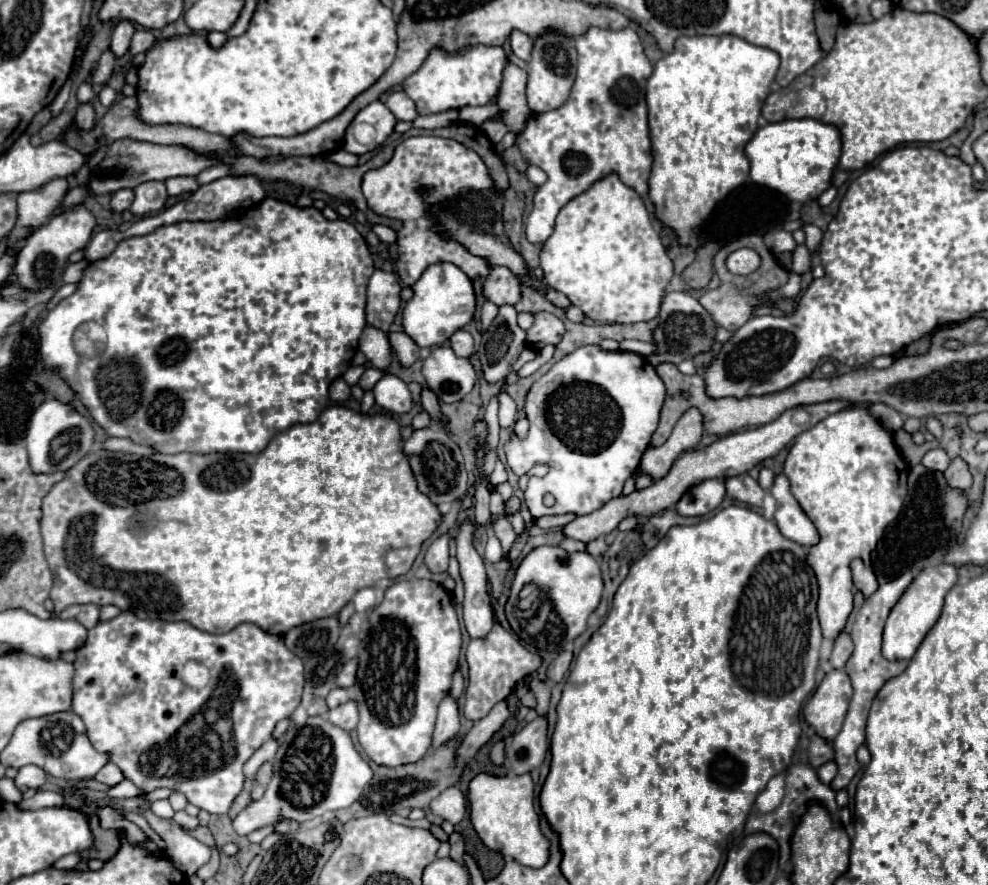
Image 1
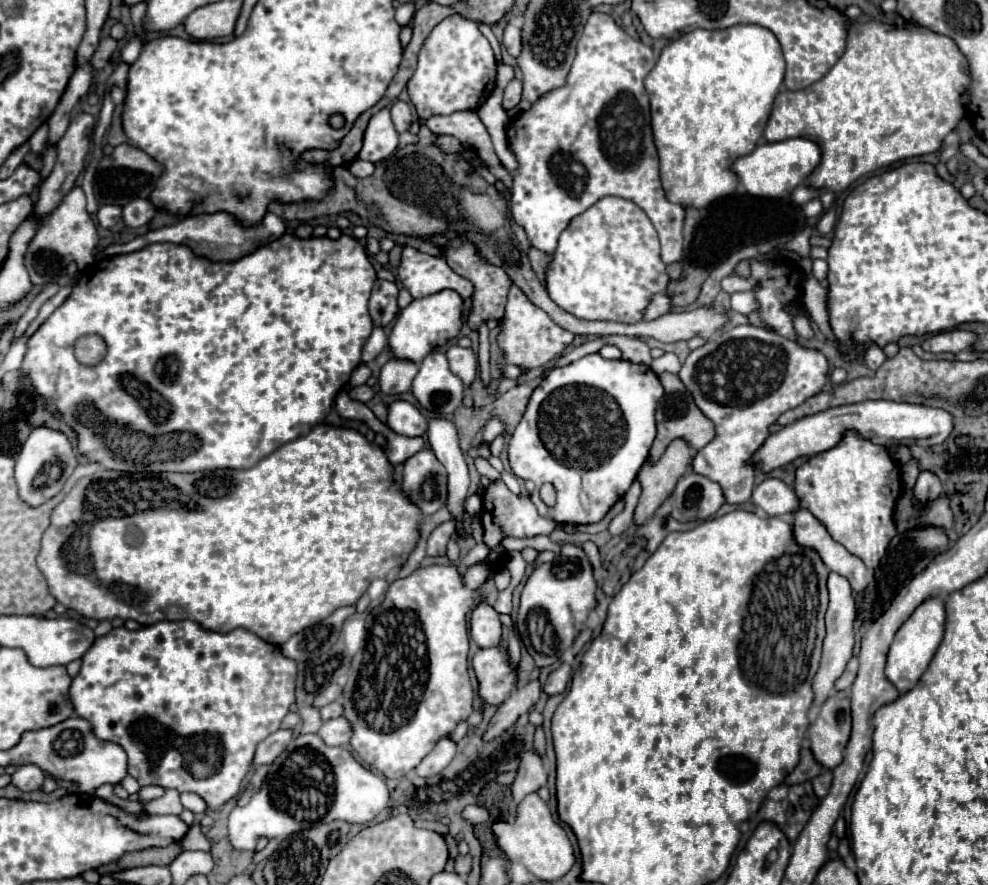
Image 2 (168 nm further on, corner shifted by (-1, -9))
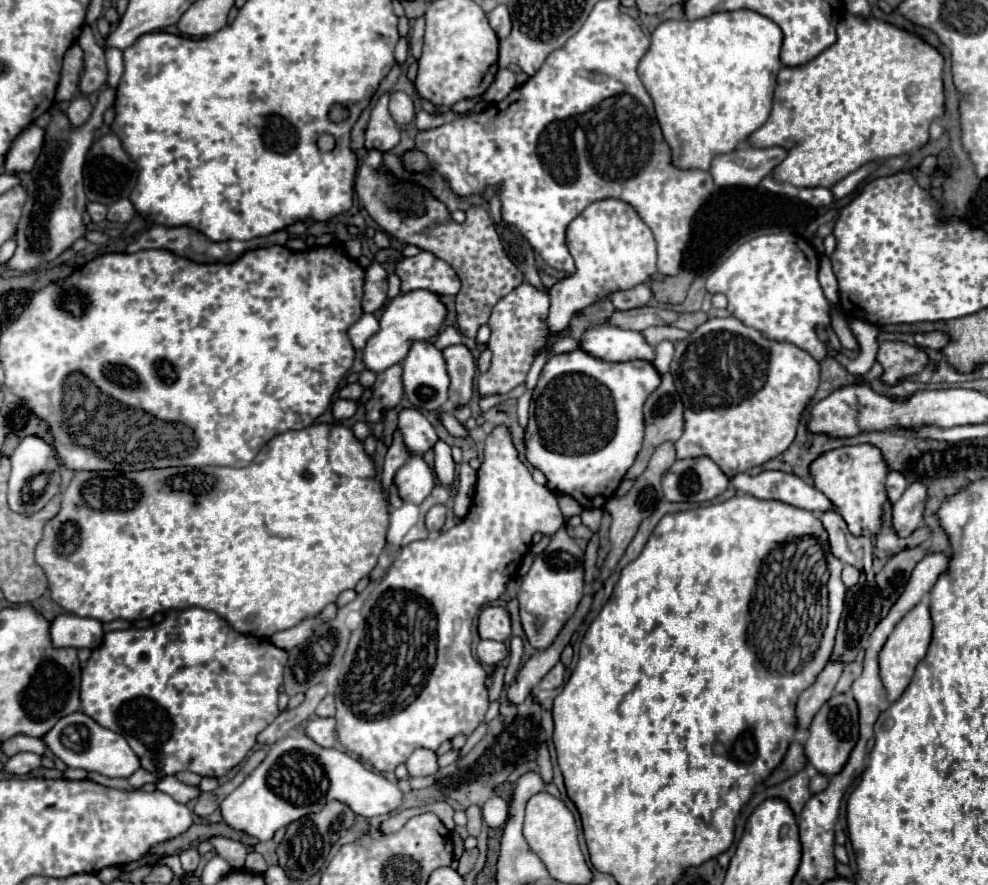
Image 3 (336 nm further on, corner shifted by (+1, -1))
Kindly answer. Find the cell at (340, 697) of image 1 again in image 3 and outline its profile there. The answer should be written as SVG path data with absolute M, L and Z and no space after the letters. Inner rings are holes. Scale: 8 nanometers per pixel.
M328 693L328 695L320 701L320 705L316 707L316 715L318 715L318 717L332 717L334 713L336 713L336 709L334 709L334 695Z

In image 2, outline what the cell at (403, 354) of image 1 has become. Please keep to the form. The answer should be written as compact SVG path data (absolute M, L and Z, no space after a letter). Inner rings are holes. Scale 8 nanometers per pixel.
M390 359L378 377L380 391L386 395L400 395L410 391L412 387L412 375L416 375L416 365L402 361L402 359Z

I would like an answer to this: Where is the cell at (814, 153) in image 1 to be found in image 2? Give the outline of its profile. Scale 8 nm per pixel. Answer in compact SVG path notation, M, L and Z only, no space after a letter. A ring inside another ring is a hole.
M786 139L780 143L762 143L750 155L738 157L732 163L740 185L754 197L784 197L790 191L806 181L806 177L820 163L820 147L808 139Z

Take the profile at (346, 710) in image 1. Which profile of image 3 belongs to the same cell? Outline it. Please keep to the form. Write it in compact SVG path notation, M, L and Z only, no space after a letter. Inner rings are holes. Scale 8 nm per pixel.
M316 717L306 723L306 735L312 737L322 747L334 747L336 743L336 719L334 717Z

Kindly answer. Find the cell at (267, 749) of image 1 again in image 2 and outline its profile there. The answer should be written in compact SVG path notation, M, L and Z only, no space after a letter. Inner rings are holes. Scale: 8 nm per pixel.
M278 729L276 733L268 735L256 749L256 755L254 755L254 767L260 767L260 765L270 765L286 747L288 743L292 741L292 735L294 735L294 729Z

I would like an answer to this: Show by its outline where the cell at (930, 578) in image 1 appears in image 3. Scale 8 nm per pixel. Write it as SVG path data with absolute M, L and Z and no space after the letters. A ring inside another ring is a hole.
M918 603L916 607L912 607L894 627L894 631L890 633L886 645L880 651L880 677L884 683L884 689L888 693L890 701L896 701L904 689L908 687L916 665L926 657L928 645L932 639L932 619L930 619L930 607L926 603Z

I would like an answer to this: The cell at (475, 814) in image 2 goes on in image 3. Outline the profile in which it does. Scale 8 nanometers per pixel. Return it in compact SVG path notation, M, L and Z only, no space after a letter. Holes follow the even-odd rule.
M492 795L484 803L484 821L490 827L502 827L506 819L508 819L508 805L498 795Z

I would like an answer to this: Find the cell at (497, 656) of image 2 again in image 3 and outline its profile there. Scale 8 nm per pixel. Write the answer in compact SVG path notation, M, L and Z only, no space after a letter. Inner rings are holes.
M480 641L476 647L476 655L478 655L480 663L494 667L496 663L500 663L508 657L508 647L500 641Z

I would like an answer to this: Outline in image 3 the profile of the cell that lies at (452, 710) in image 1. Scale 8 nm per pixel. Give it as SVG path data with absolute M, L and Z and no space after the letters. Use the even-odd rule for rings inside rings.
M416 749L406 761L408 773L412 777L426 777L438 771L438 753L430 749Z

